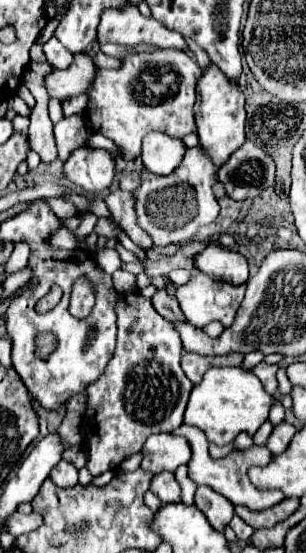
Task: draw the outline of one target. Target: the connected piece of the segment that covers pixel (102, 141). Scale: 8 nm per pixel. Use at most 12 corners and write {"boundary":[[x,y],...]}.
{"boundary":[[92,134],[88,146],[104,148],[110,154],[120,154],[120,148],[114,148],[106,136]]}

